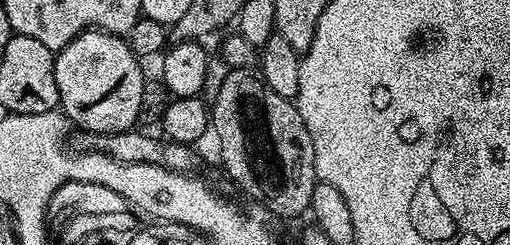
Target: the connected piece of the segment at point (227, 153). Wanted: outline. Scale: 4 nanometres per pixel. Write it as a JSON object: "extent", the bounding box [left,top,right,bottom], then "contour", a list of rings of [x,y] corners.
{"extent":[211,68,319,216],"contour":[[[234,68],[227,74],[227,78],[223,81],[223,86],[220,87],[219,96],[211,104],[211,128],[221,139],[221,160],[225,163],[225,168],[229,171],[229,176],[250,196],[253,200],[261,200],[261,204],[269,212],[274,212],[277,216],[297,216],[302,211],[308,209],[311,202],[311,194],[313,187],[319,183],[317,171],[315,170],[315,150],[311,142],[311,134],[307,134],[307,126],[303,122],[303,118],[299,114],[296,103],[293,100],[283,98],[279,94],[275,94],[275,90],[271,90],[265,85],[264,80],[256,71],[248,68]]]}

